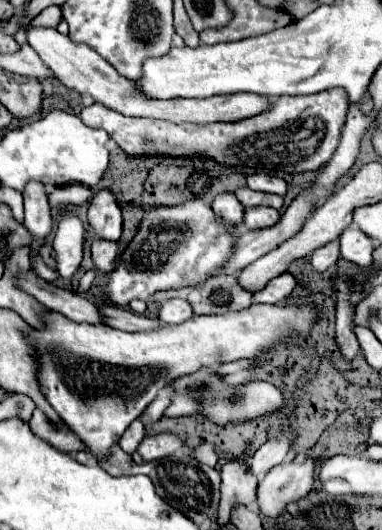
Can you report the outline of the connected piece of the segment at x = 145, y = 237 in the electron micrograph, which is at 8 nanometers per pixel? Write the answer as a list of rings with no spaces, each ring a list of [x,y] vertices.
[[[192,197],[178,205],[154,205],[148,211],[144,211],[144,217],[140,221],[140,227],[134,235],[134,239],[128,243],[124,253],[120,255],[118,267],[108,275],[106,283],[106,299],[114,307],[126,307],[132,299],[148,301],[156,291],[170,291],[170,289],[184,289],[202,285],[206,279],[218,275],[222,267],[228,263],[236,249],[238,231],[218,217],[214,209],[200,197]]]

